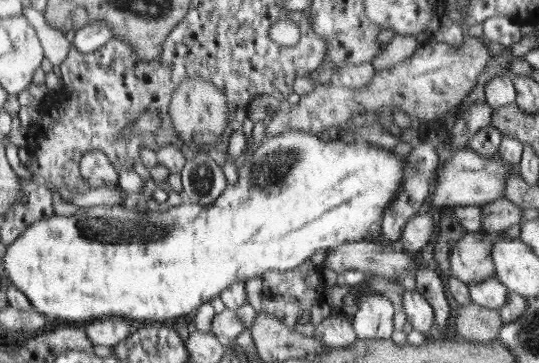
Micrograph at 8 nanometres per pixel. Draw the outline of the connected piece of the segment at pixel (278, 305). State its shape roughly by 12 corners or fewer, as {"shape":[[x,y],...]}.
{"shape":[[311,259],[245,281],[255,312],[293,328],[327,289]]}

